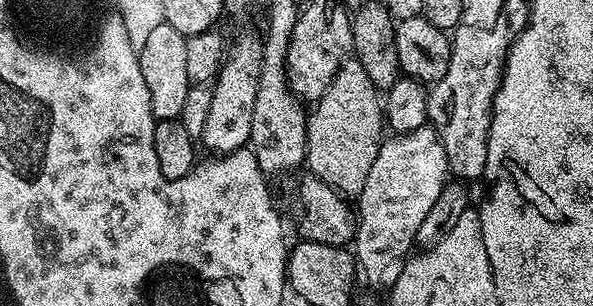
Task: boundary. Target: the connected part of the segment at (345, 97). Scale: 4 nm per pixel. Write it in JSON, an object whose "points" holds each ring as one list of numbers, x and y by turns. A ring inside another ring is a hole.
{"points":[[348,57,343,60,343,64,339,66,339,72,331,79,331,84,327,86,327,92,323,94,321,98,314,104,315,112,312,110,307,116,307,158,305,160,305,167,311,170,310,174,314,178,318,179,322,183,326,183,331,191,338,193,343,197,357,197,363,191,365,185,365,177,369,177,369,169,373,169,373,161,377,161,379,156,379,149,381,146,381,140,383,131,385,132,385,121,381,112,381,99,380,96,375,96,377,89,371,81,368,79,365,69,359,63,359,60,355,57]]}

